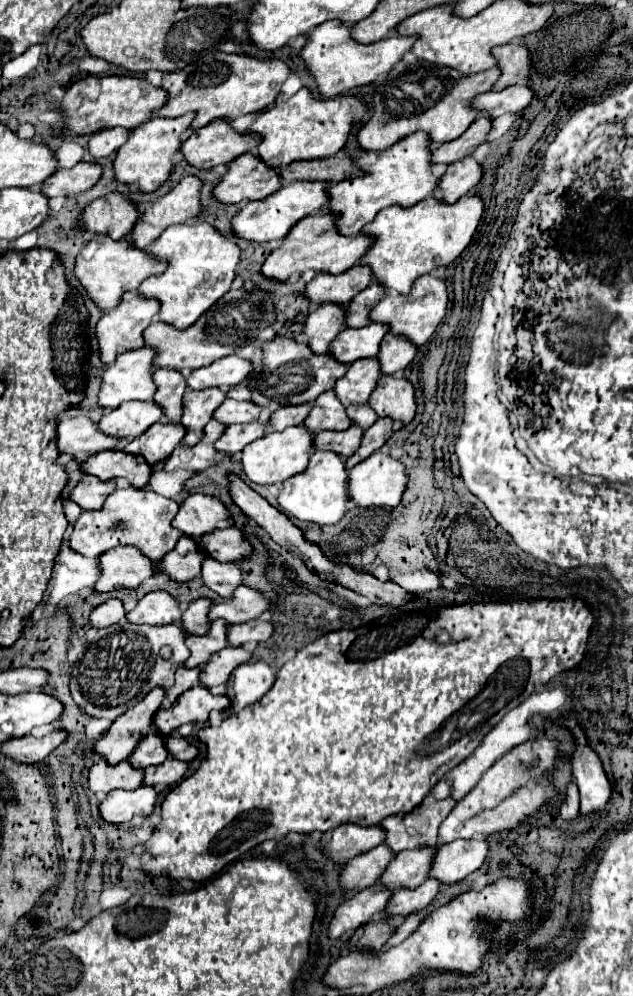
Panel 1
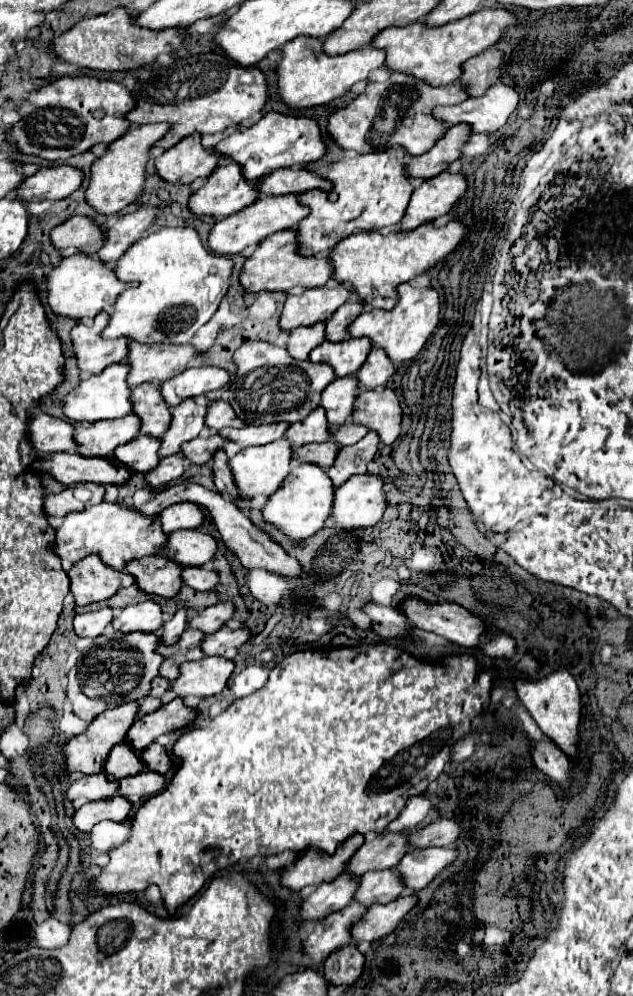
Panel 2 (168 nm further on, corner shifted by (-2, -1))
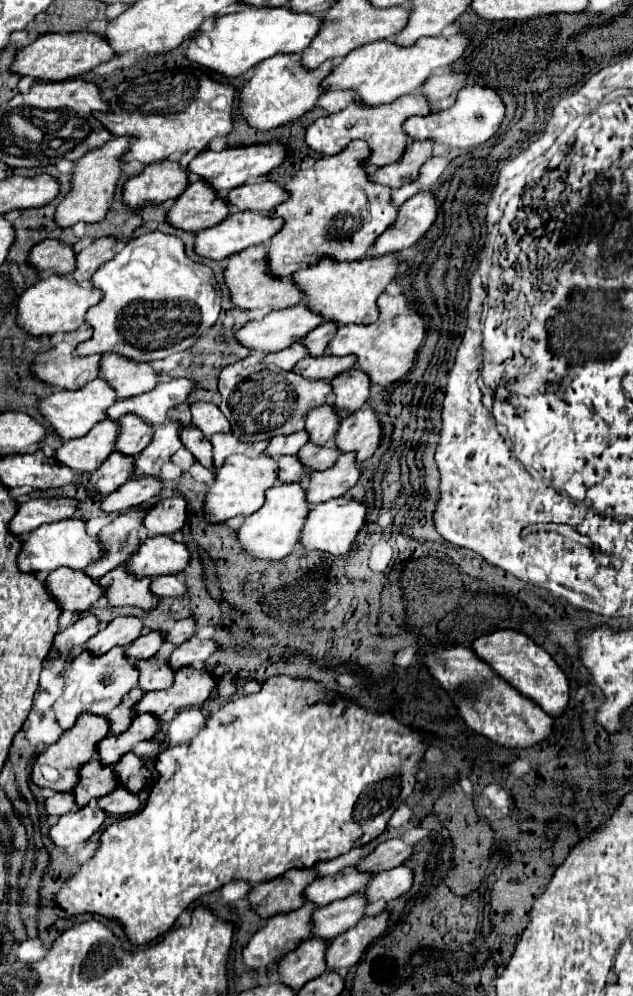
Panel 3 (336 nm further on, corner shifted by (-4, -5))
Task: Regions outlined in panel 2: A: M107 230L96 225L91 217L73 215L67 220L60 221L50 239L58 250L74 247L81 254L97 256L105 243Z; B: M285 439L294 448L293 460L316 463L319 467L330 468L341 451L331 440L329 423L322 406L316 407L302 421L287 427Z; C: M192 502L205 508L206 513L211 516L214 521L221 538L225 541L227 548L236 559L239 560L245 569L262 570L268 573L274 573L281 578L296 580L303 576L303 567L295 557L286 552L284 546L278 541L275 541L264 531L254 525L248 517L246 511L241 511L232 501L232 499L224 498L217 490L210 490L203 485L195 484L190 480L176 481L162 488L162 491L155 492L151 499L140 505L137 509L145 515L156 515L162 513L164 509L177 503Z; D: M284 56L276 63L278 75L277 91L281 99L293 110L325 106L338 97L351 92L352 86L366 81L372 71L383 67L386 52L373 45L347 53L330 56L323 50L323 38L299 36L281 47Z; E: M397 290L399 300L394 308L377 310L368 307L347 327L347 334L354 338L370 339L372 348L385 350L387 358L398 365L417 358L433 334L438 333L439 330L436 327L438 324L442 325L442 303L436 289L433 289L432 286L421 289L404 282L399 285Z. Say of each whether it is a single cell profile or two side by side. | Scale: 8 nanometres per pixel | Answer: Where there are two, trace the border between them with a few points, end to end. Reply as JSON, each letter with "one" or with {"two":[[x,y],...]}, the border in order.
{"A":"one","B":{"two":[[330,440],[309,442],[294,448]]},"C":"one","D":"one","E":"one"}

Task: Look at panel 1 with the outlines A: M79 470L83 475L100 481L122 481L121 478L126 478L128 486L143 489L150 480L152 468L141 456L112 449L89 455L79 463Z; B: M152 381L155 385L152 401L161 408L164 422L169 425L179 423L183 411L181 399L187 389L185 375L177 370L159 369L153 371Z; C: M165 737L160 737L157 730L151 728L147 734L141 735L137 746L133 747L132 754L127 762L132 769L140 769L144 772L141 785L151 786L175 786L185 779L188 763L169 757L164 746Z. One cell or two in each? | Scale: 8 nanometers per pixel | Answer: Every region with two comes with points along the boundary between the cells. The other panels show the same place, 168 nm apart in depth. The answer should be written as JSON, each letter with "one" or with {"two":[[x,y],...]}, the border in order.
{"A":"one","B":"one","C":{"two":[[169,757],[157,765],[148,766],[142,770]]}}

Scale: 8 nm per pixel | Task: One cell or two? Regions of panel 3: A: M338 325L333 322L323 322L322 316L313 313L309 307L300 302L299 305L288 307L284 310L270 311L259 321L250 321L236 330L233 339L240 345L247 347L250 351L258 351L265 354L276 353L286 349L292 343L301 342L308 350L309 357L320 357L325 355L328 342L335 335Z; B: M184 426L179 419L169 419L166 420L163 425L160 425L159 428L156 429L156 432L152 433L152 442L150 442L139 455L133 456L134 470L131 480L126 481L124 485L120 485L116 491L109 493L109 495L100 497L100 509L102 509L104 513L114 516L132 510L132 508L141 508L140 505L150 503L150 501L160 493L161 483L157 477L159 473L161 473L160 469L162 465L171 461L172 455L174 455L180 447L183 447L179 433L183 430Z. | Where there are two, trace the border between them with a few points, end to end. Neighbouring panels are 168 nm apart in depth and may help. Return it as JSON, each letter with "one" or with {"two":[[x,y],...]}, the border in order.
{"A":{"two":[[323,322],[314,327],[301,341]]},"B":{"two":[[131,478],[137,479],[144,475],[156,478]]}}

